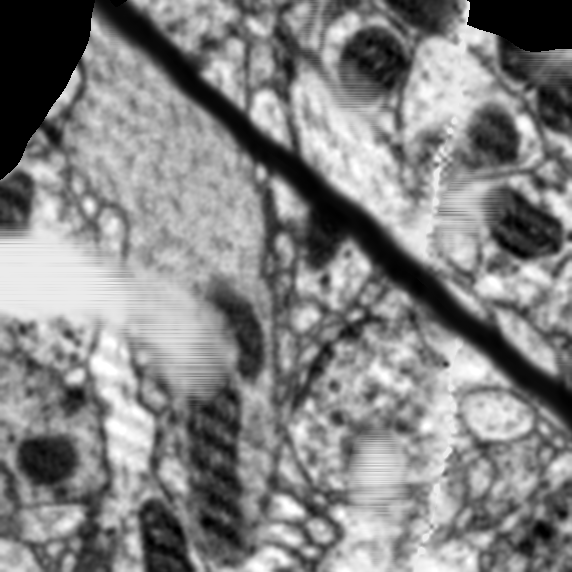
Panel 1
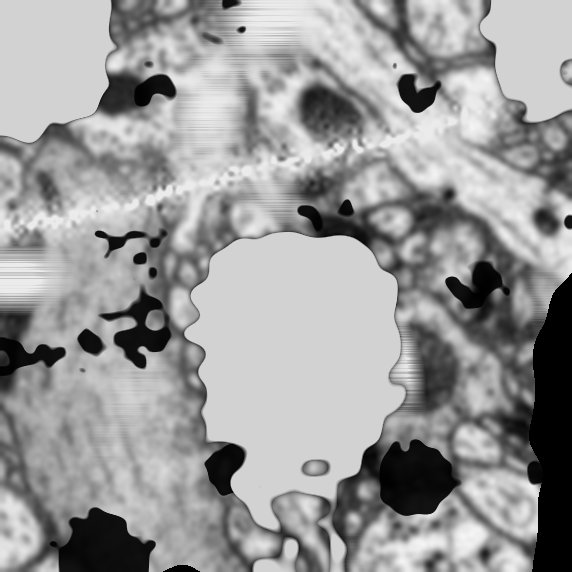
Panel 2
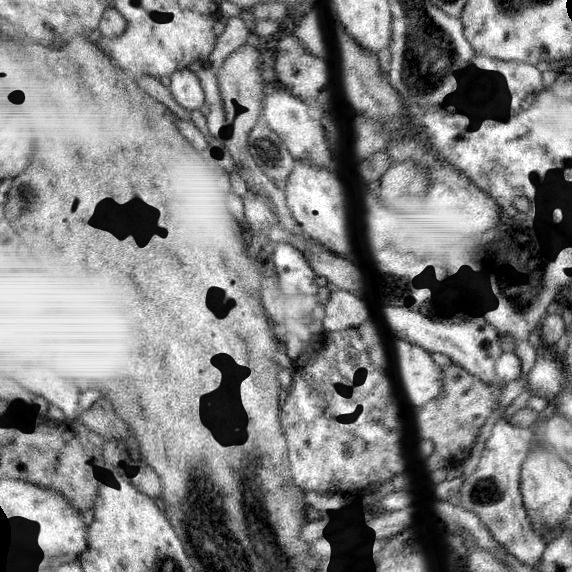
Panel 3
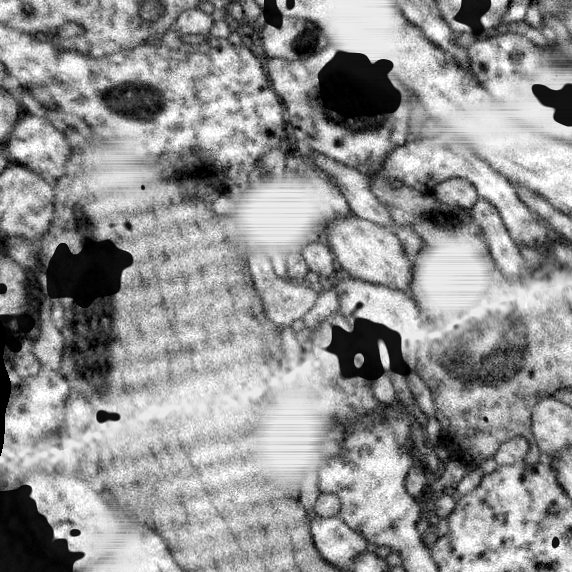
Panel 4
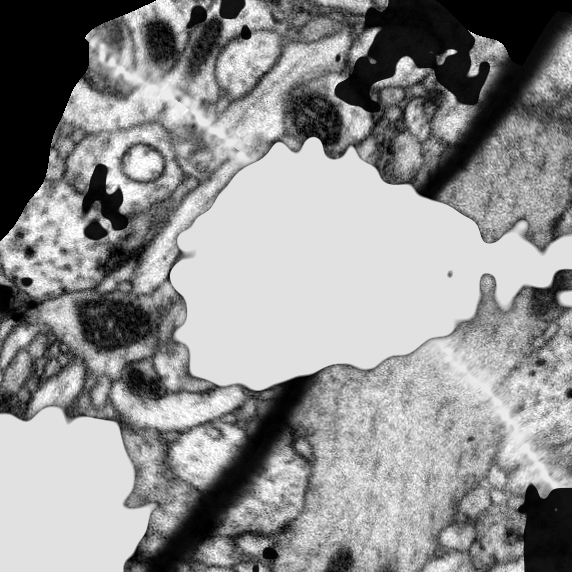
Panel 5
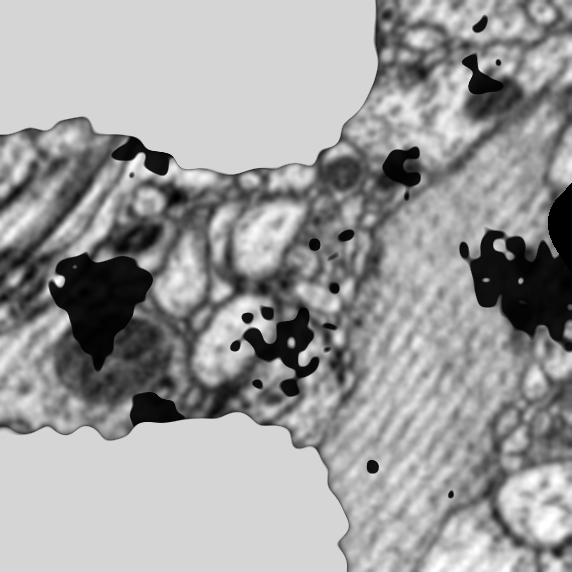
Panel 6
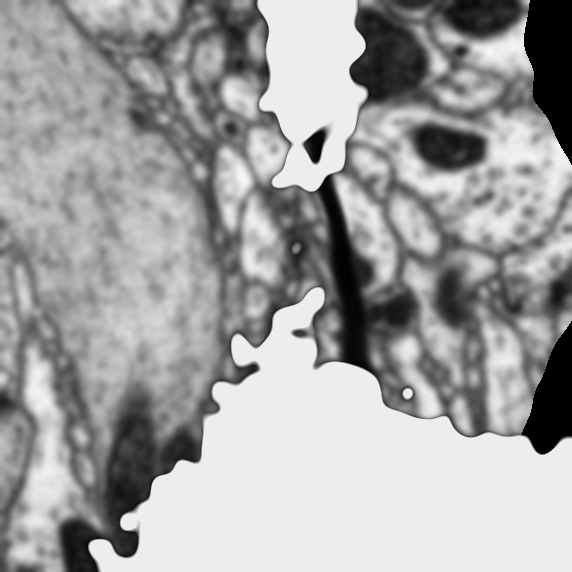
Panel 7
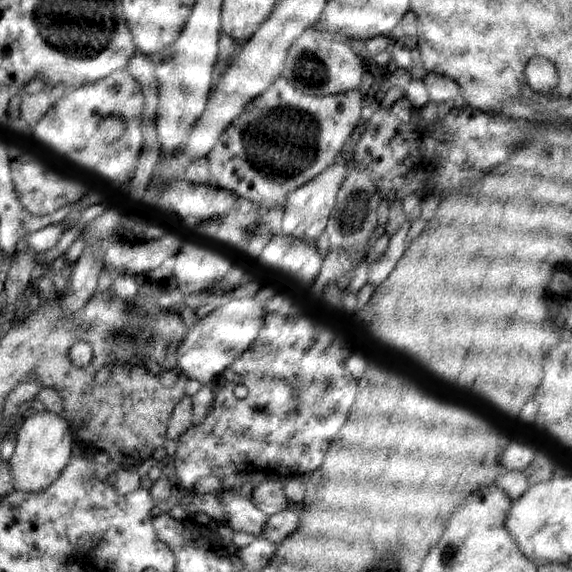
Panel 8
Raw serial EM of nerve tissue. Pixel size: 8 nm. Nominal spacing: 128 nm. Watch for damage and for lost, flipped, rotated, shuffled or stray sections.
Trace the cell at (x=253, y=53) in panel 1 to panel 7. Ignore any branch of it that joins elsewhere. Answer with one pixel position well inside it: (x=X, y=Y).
(x=210, y=60)

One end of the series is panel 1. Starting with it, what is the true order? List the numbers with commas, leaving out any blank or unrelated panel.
1, 7, 3, 5, 8, 6, 4, 2

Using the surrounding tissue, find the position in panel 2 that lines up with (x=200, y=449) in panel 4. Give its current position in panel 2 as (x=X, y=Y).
(x=124, y=440)

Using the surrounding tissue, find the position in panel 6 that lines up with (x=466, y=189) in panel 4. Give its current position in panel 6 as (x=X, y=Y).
(x=140, y=204)

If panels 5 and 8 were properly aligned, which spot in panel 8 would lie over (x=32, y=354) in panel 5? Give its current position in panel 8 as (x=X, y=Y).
(x=27, y=290)

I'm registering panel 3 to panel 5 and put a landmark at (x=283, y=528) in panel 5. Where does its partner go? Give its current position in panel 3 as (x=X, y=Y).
(x=306, y=484)

